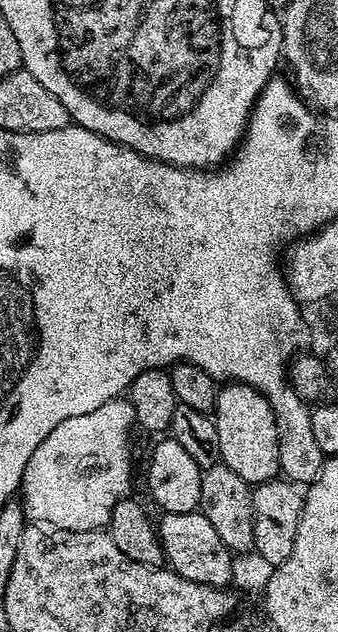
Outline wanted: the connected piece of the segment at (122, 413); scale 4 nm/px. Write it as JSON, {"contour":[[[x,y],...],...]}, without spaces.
{"contour":[[[126,398],[111,400],[98,406],[98,410],[90,410],[90,414],[58,422],[42,446],[30,454],[30,462],[26,462],[24,480],[19,486],[25,517],[62,530],[103,529],[114,506],[129,495],[132,460],[128,457],[128,431],[133,431],[135,422],[132,403]]]}

